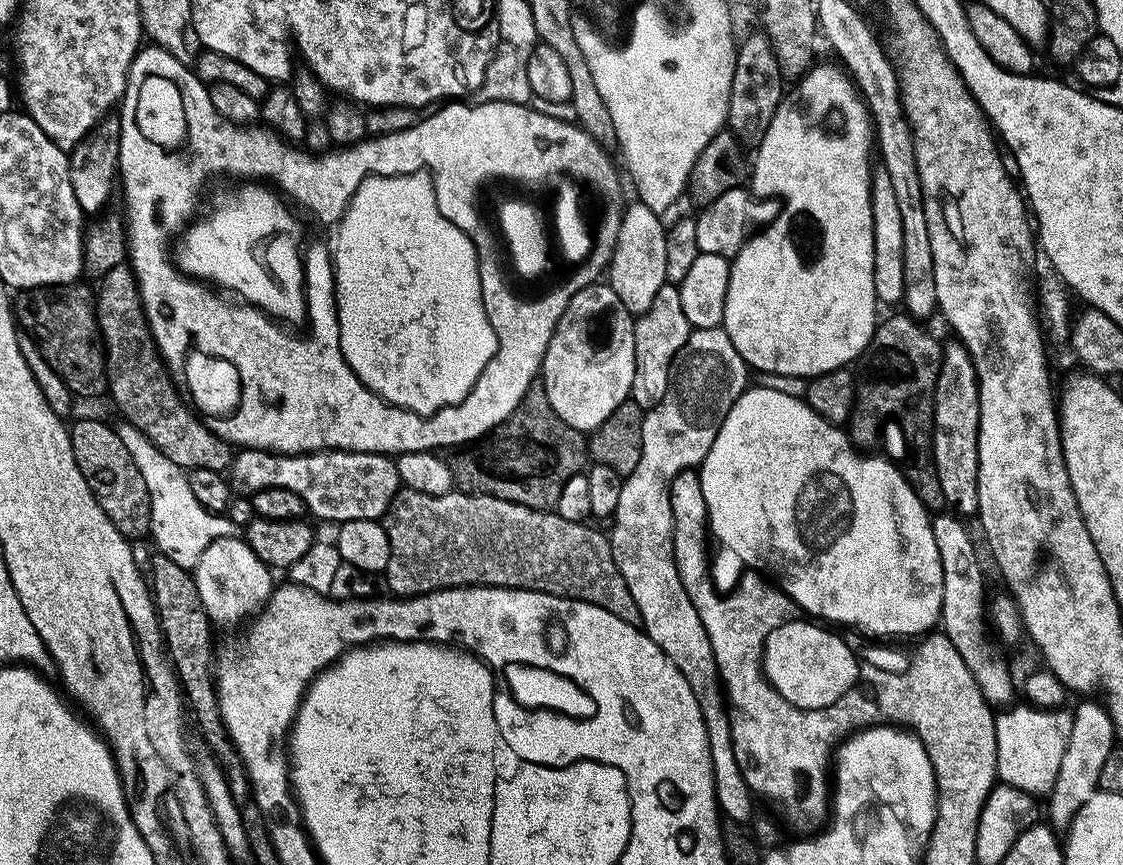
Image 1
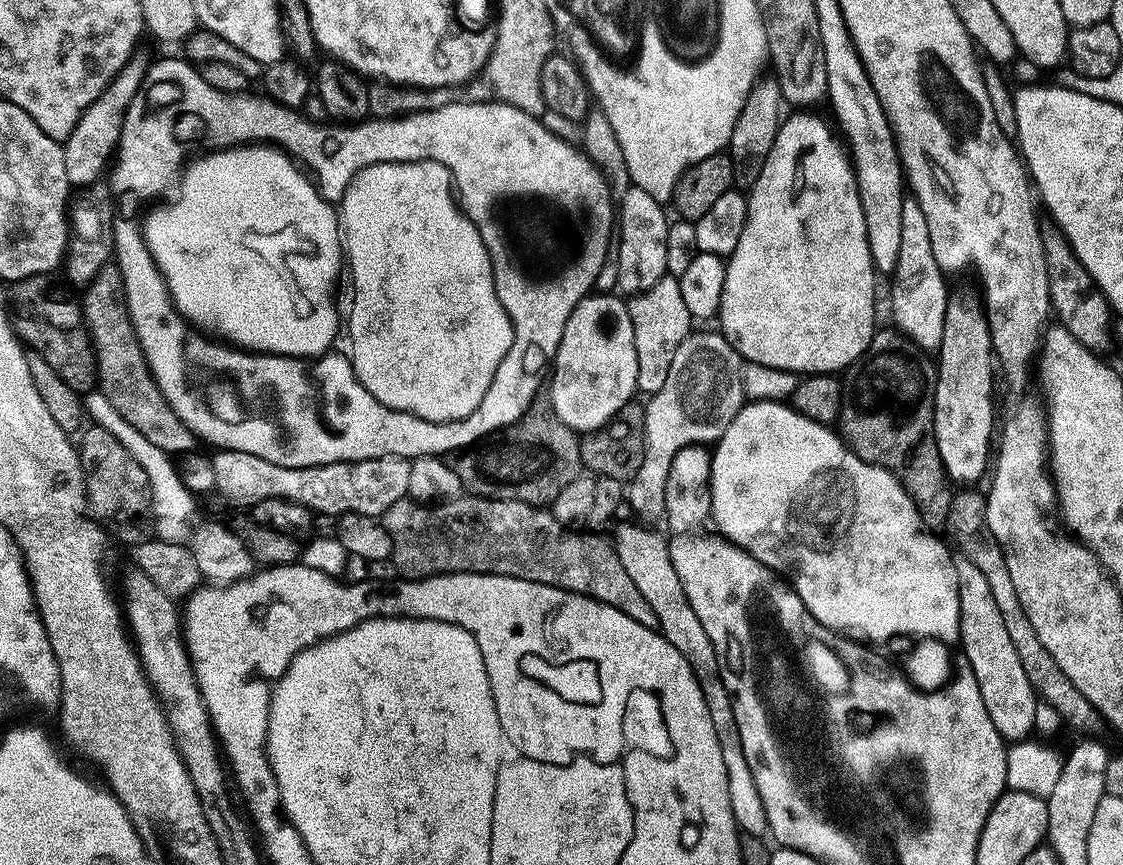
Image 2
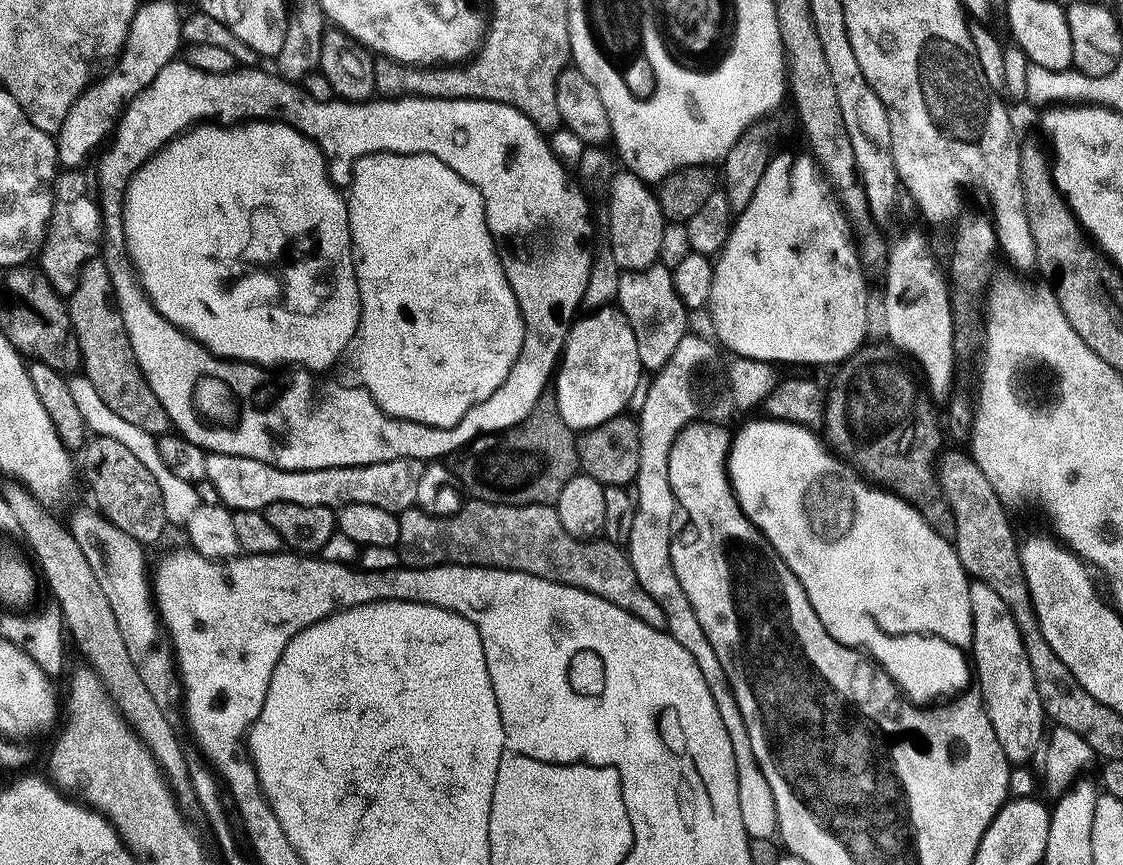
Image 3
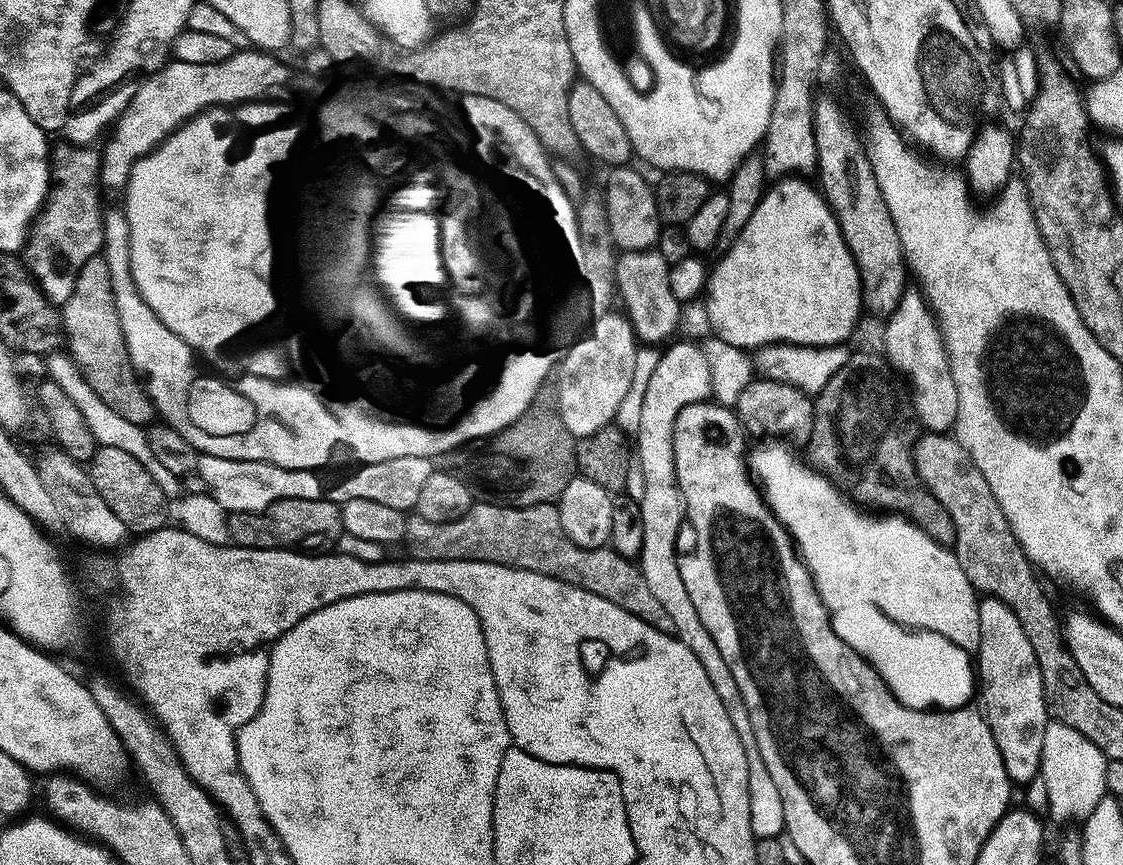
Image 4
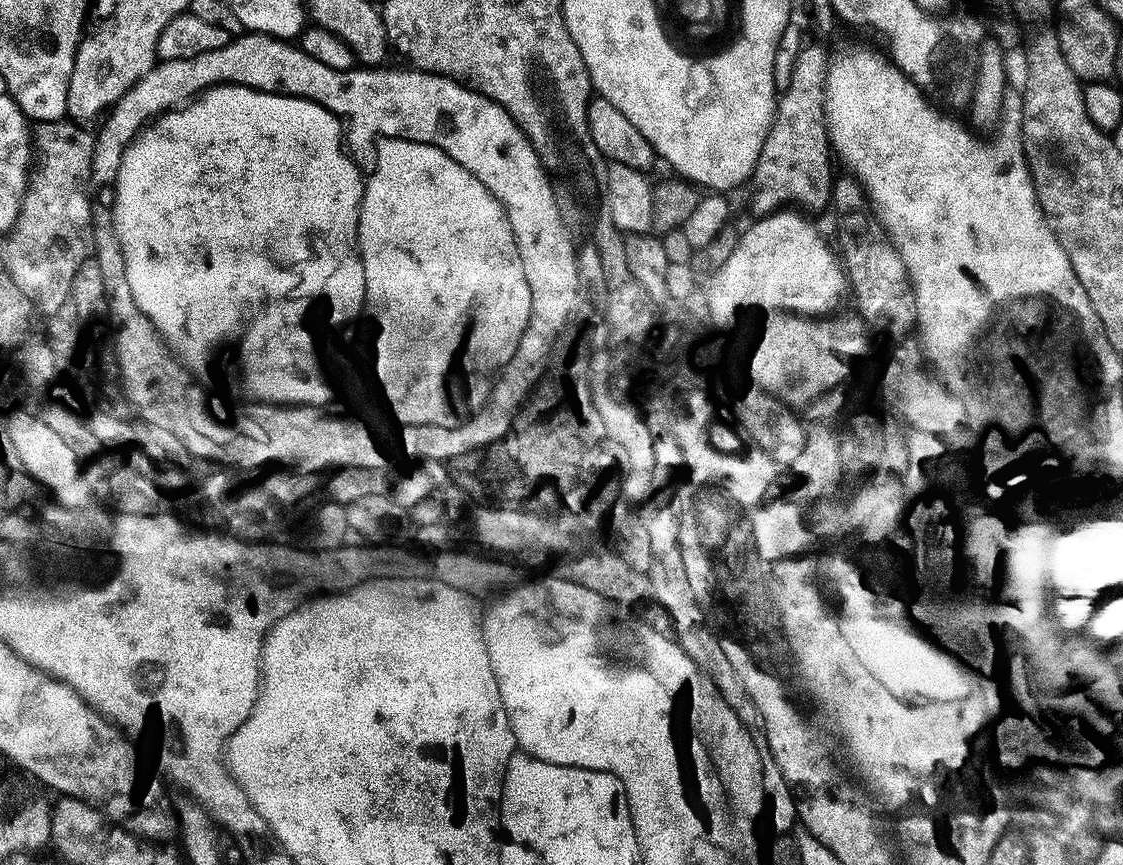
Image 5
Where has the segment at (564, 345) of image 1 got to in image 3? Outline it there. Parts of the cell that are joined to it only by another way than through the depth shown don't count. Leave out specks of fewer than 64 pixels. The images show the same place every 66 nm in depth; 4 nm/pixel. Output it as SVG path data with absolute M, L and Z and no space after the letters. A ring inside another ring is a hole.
M619 307L601 308L599 312L590 312L577 319L568 334L568 344L564 347L563 357L558 364L559 372L560 377L556 380L554 395L562 418L577 433L602 426L614 417L623 416L629 411L629 404L634 398L634 392L642 384L640 376L645 375L645 370L638 358L638 338L634 338L634 330L630 330L630 322Z

